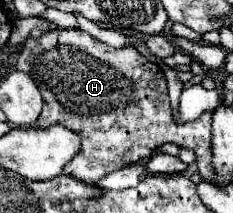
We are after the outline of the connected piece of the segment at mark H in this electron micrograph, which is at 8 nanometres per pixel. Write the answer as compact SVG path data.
M57 29L39 39L29 37L23 43L17 69L27 73L43 95L45 103L37 125L65 125L83 135L79 155L67 163L65 175L95 183L107 173L151 155L159 145L175 143L197 155L205 181L215 177L211 169L211 113L193 123L175 125L165 75L151 61L145 71L145 57L137 49L113 49L81 29Z

